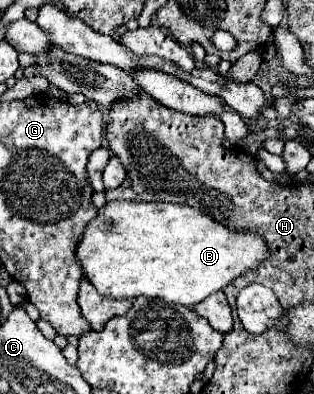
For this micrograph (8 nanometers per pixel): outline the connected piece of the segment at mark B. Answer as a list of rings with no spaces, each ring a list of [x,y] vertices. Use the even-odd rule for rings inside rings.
[[[109,201],[87,225],[83,237],[77,243],[75,257],[83,271],[83,277],[87,277],[87,281],[105,297],[135,299],[139,295],[145,295],[193,307],[207,295],[221,291],[241,273],[263,263],[269,257],[269,247],[261,237],[257,237],[257,233],[237,233],[235,229],[217,223],[209,215],[189,205]]]

